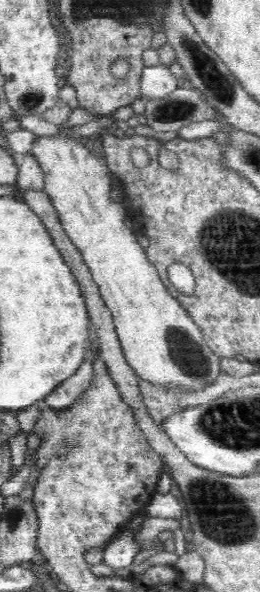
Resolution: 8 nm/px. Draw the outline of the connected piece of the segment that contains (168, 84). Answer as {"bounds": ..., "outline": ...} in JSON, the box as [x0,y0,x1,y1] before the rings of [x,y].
{"bounds":[141,65,178,99],"outline":[[[166,65],[145,68],[141,76],[141,93],[149,99],[159,99],[168,96],[178,88],[178,79]]]}

